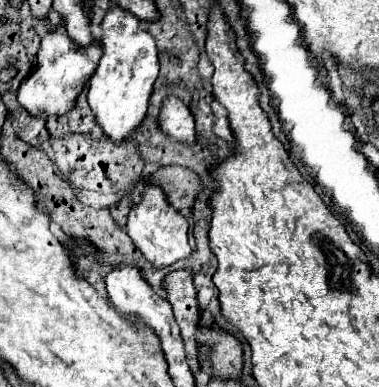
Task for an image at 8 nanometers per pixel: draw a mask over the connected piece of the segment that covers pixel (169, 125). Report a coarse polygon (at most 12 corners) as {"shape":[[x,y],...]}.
{"shape":[[176,96],[162,102],[158,124],[170,140],[196,144],[194,116]]}

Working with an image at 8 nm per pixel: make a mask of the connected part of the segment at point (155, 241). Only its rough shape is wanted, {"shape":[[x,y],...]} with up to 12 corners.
{"shape":[[146,184],[126,232],[156,268],[190,256],[188,220]]}

